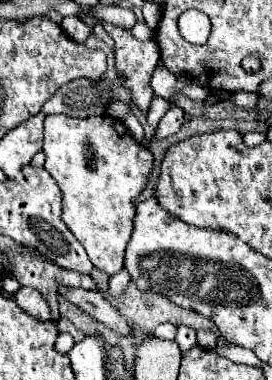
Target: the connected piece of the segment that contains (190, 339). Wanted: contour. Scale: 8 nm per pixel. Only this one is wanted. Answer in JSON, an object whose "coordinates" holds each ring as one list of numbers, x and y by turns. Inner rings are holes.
{"coordinates":[[178,325,178,335,176,335,176,343,180,345,182,353,188,353,188,349,192,349,196,345,196,331,192,331,190,327]]}

